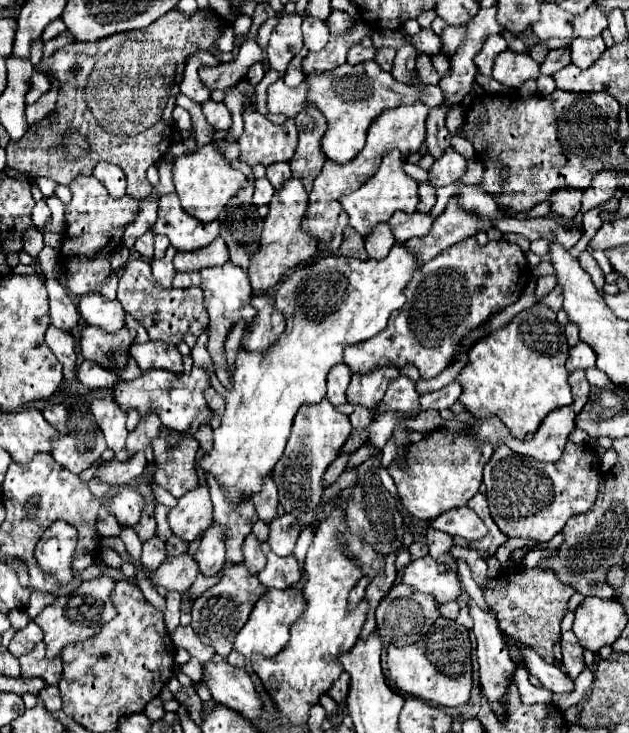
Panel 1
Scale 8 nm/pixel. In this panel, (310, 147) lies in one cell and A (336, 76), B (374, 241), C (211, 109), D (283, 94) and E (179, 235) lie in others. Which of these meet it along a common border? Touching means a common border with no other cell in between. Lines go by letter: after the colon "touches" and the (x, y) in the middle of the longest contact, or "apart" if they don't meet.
A: touches (325, 131)
B: apart
C: apart
D: touches (301, 109)
E: apart

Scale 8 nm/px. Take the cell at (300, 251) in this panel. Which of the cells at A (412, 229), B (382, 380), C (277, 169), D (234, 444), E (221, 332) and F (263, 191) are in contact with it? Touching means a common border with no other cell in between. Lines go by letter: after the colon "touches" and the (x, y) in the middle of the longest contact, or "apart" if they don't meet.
A: apart
B: apart
C: touches (283, 183)
D: touches (292, 269)
E: touches (250, 282)
F: touches (271, 197)

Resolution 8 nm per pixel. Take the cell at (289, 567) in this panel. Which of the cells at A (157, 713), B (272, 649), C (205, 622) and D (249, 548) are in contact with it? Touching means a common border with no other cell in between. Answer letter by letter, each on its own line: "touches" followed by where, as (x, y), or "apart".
A: apart
B: touches (279, 588)
C: touches (261, 582)
D: touches (264, 566)

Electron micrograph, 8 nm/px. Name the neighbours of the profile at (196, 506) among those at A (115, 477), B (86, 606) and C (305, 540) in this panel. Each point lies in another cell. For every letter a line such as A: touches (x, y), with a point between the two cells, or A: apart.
A: apart
B: apart
C: apart

